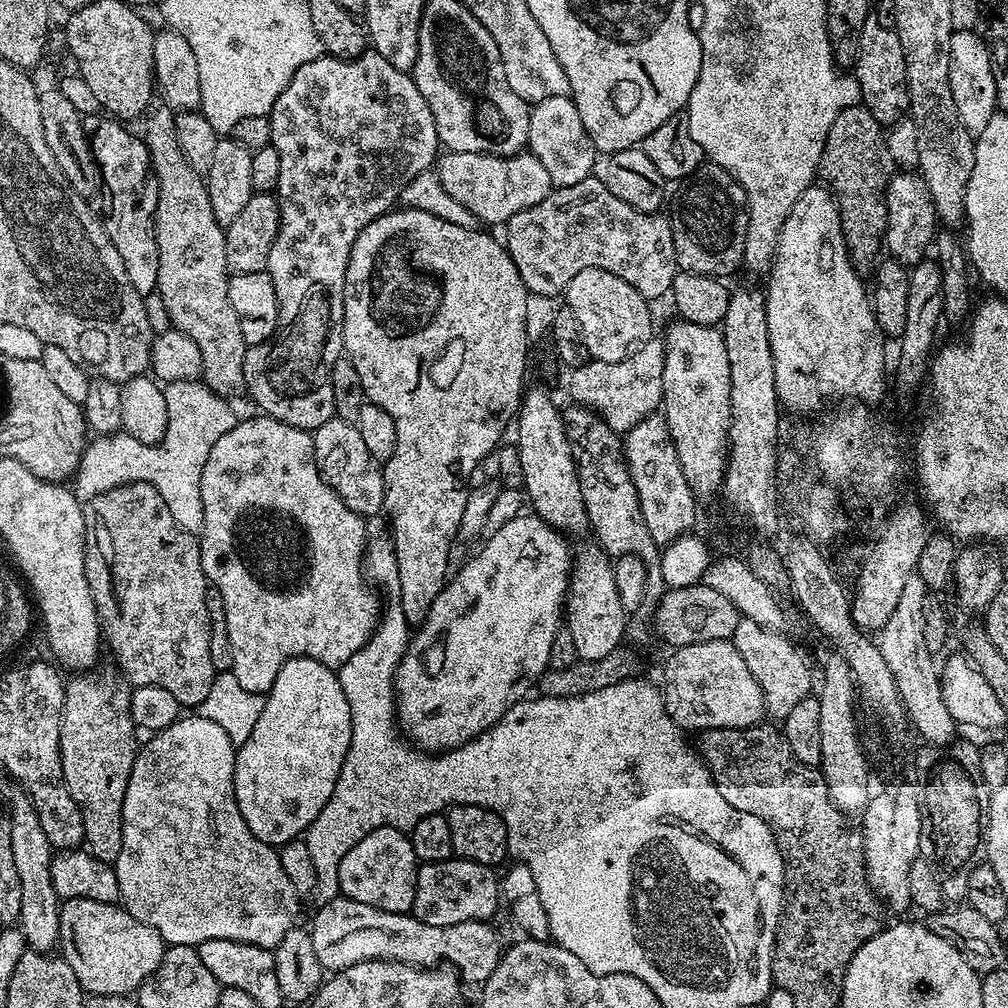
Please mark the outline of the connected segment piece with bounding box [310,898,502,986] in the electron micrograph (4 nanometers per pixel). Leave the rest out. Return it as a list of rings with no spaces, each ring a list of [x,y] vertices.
[[[347,898],[329,900],[319,905],[316,917],[310,923],[312,941],[314,942],[314,954],[318,954],[320,967],[325,970],[339,970],[362,962],[363,960],[399,960],[405,964],[417,966],[432,966],[445,956],[447,963],[454,966],[457,973],[460,972],[475,986],[483,985],[490,974],[498,966],[502,955],[502,943],[500,936],[486,920],[471,920],[470,922],[458,922],[454,926],[430,926],[417,920],[411,914],[397,914],[378,910],[374,906],[366,906],[362,902],[354,902]]]

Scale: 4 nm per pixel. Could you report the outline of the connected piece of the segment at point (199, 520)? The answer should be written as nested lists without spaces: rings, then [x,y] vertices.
[[[199,379],[170,380],[163,385],[166,398],[166,434],[159,444],[143,444],[138,438],[128,435],[121,430],[115,434],[100,434],[87,441],[84,453],[80,455],[80,466],[77,469],[74,481],[74,491],[77,500],[91,501],[99,492],[117,488],[123,484],[152,484],[158,494],[162,494],[162,502],[170,506],[170,514],[174,514],[174,522],[178,522],[187,532],[196,534],[204,527],[204,507],[202,506],[202,470],[206,466],[206,458],[210,458],[210,450],[214,450],[214,442],[222,438],[238,423],[238,415],[231,408],[225,397],[217,392],[211,392],[207,384]]]

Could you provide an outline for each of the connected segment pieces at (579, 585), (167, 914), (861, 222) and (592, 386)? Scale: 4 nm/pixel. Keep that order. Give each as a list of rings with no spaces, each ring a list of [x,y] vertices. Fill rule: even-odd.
[[[590,542],[581,552],[575,553],[566,597],[566,627],[570,630],[570,638],[574,638],[580,659],[606,658],[606,654],[621,647],[626,636],[625,625],[626,610],[622,598],[618,598],[613,561],[598,543]]]
[[[184,714],[161,732],[149,735],[148,741],[143,741],[142,747],[137,751],[136,761],[130,770],[130,782],[126,786],[126,798],[122,806],[122,854],[118,854],[116,863],[116,877],[120,891],[119,903],[138,922],[146,922],[163,938],[165,945],[190,944],[198,945],[210,938],[226,938],[234,942],[246,942],[259,948],[276,949],[278,942],[286,938],[286,930],[290,930],[297,923],[296,901],[298,895],[294,886],[287,878],[279,851],[273,845],[262,842],[250,834],[250,826],[242,818],[238,810],[238,802],[234,798],[234,766],[236,765],[237,745],[232,743],[230,734],[218,726],[210,718],[199,714]]]
[[[863,103],[844,108],[838,118],[834,118],[818,172],[836,199],[846,246],[857,274],[861,278],[871,277],[881,255],[879,252],[882,252],[884,231],[888,229],[886,194],[894,175],[894,165],[885,129]]]
[[[656,338],[646,341],[625,360],[602,362],[589,359],[588,363],[571,369],[572,400],[596,412],[616,433],[626,434],[635,424],[653,415],[661,407],[664,398],[663,369],[664,346]]]

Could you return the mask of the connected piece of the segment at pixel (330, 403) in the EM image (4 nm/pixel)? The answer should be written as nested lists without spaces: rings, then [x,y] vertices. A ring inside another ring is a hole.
[[[366,50],[361,56],[357,56],[354,60],[340,60],[337,56],[329,56],[321,54],[314,62],[306,62],[306,66],[302,66],[294,74],[294,78],[286,86],[286,90],[282,90],[282,94],[278,94],[278,98],[274,102],[272,111],[270,113],[270,130],[272,131],[272,142],[274,150],[278,150],[279,159],[279,173],[278,186],[276,187],[275,195],[280,202],[280,225],[278,226],[278,234],[274,238],[274,246],[270,246],[270,258],[268,259],[267,271],[270,278],[274,282],[274,294],[278,294],[278,327],[274,330],[274,334],[266,342],[261,344],[253,344],[245,351],[244,354],[244,388],[246,392],[252,395],[252,400],[257,404],[259,411],[265,416],[273,416],[275,420],[286,422],[295,428],[302,428],[305,430],[314,430],[318,426],[322,426],[322,422],[333,419],[336,416],[336,403],[334,402],[334,390],[330,386],[330,370],[334,370],[334,362],[341,359],[344,351],[344,283],[346,282],[346,270],[348,269],[348,259],[350,258],[350,250],[354,246],[354,242],[358,238],[358,234],[362,234],[362,230],[366,226],[370,226],[370,222],[374,222],[374,218],[384,215],[399,201],[400,191],[407,186],[413,178],[420,172],[427,172],[433,167],[434,161],[437,159],[438,151],[441,147],[440,139],[436,133],[434,126],[434,114],[430,114],[430,106],[426,106],[426,98],[422,98],[422,94],[418,90],[415,80],[412,79],[409,73],[398,70],[394,66],[390,66],[390,62],[386,62],[386,58],[382,58],[382,54]]]

